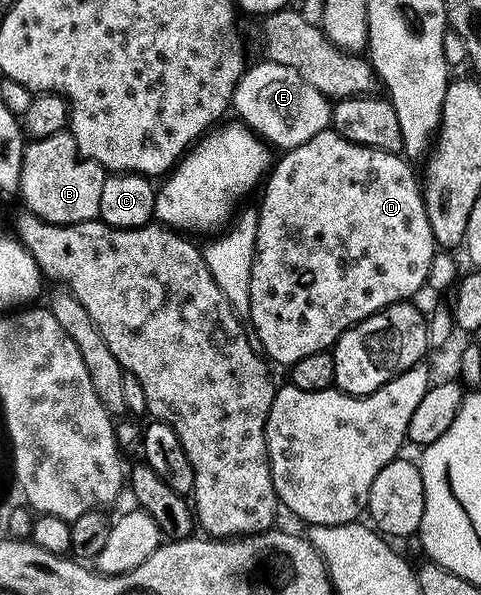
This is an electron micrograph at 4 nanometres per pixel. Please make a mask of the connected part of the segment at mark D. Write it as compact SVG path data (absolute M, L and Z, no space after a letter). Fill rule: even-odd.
M332 129L316 133L310 141L298 148L292 148L281 156L283 159L273 164L268 178L265 180L266 192L262 195L262 208L257 208L258 232L255 241L254 264L251 269L250 317L249 326L260 337L265 351L265 358L289 365L300 361L300 357L308 357L308 353L316 353L333 348L339 337L361 319L366 319L393 303L405 303L413 300L418 290L426 287L428 269L432 265L432 257L436 254L434 234L428 225L426 204L422 198L422 187L407 160L398 153L377 151L364 145L350 143L337 135Z

